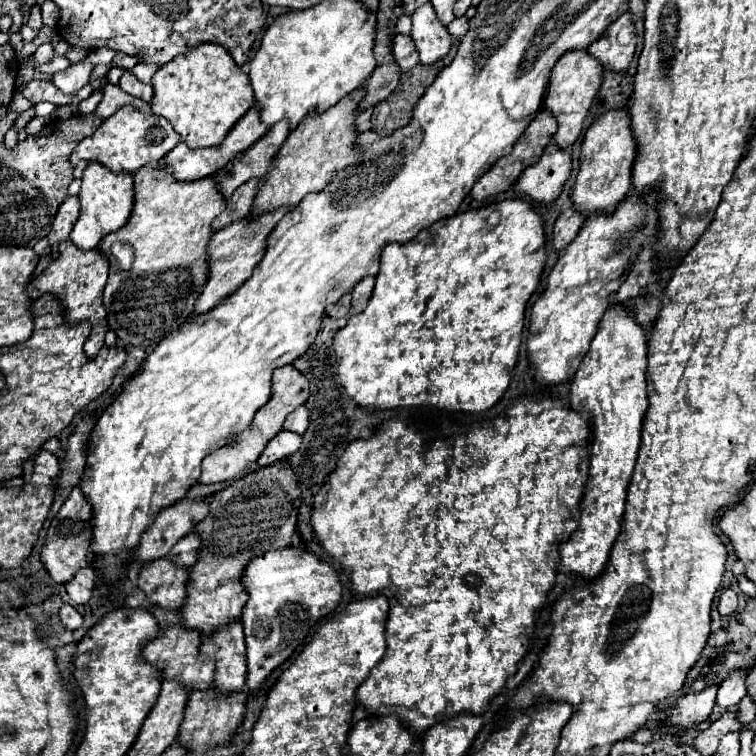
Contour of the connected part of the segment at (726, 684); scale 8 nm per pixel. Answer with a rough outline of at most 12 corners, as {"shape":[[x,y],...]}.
{"shape":[[734,672],[718,688],[720,708],[738,706],[746,696],[746,676]]}

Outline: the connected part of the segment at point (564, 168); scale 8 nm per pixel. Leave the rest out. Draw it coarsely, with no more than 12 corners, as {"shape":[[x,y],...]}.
{"shape":[[550,142],[516,186],[550,204],[572,172],[572,156]]}

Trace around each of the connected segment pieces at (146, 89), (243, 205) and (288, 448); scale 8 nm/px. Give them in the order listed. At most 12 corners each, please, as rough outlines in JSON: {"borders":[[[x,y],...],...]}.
{"borders":[[[124,72],[120,88],[134,98],[150,102],[152,84],[142,84],[132,72]],[[248,180],[214,220],[212,232],[250,214],[260,180]],[[278,432],[258,458],[270,466],[300,450],[302,438]]]}

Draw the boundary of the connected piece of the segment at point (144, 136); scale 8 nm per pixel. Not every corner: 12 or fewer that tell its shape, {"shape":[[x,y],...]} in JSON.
{"shape":[[122,106],[70,154],[134,174],[180,136],[168,120]]}

